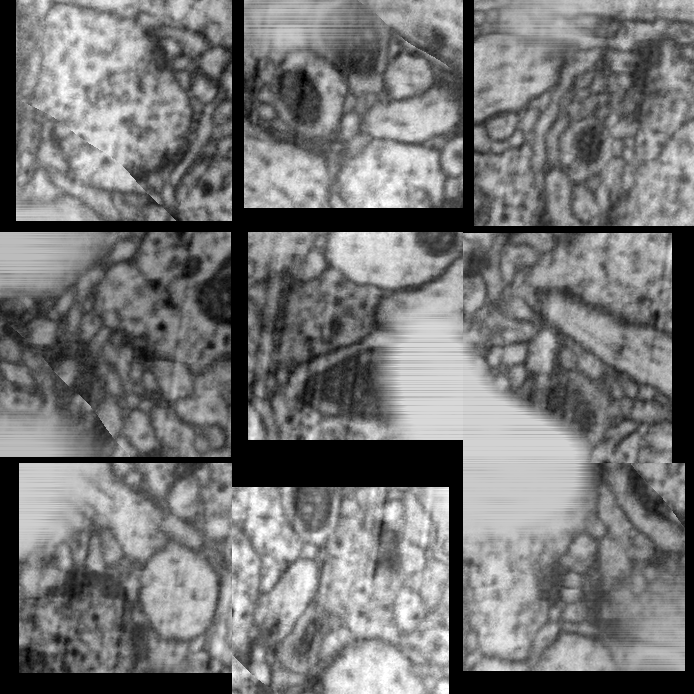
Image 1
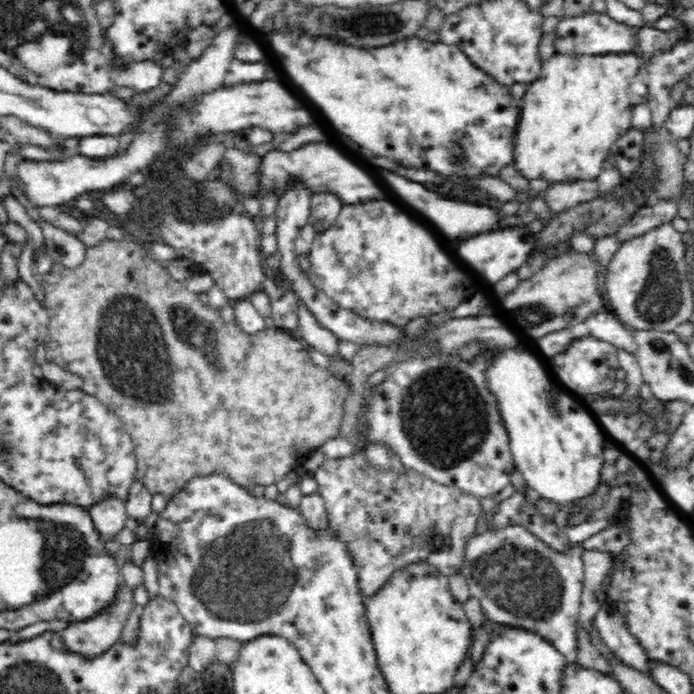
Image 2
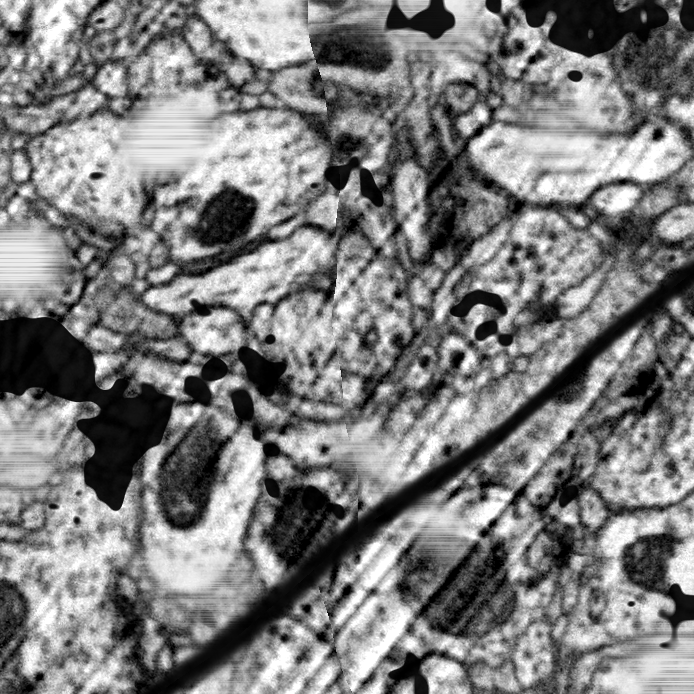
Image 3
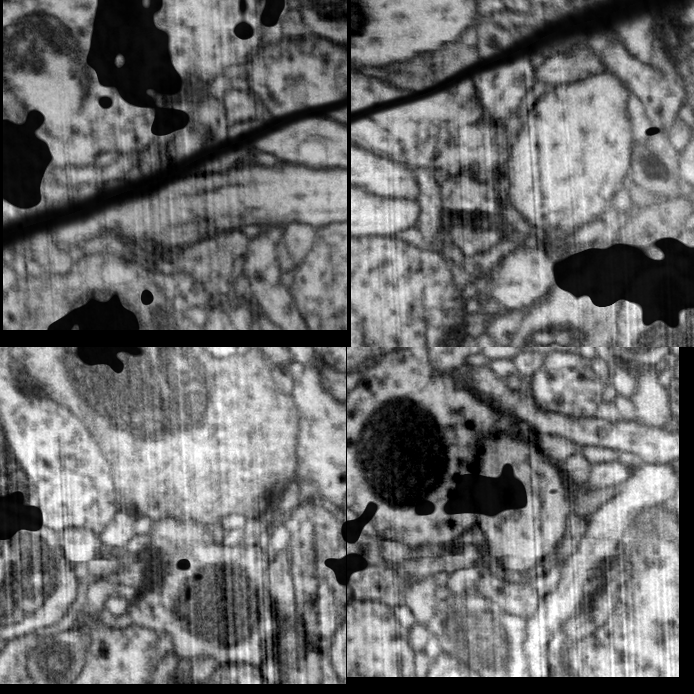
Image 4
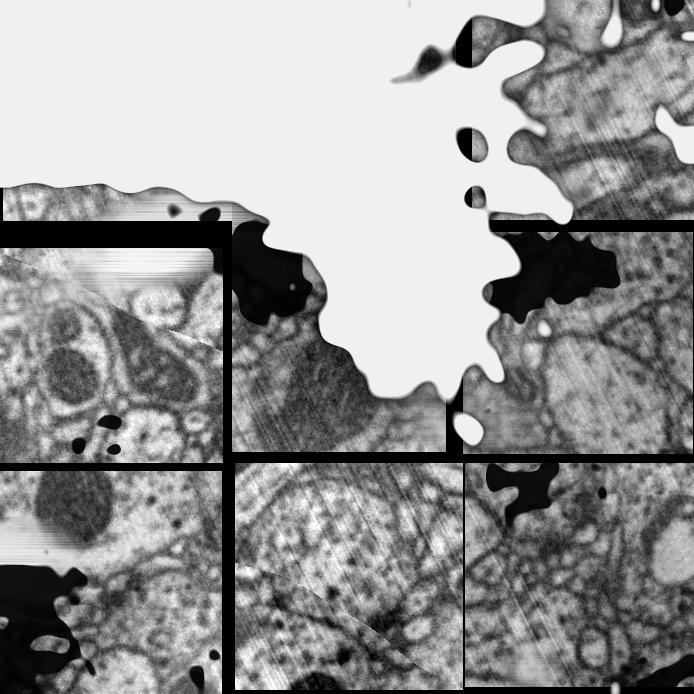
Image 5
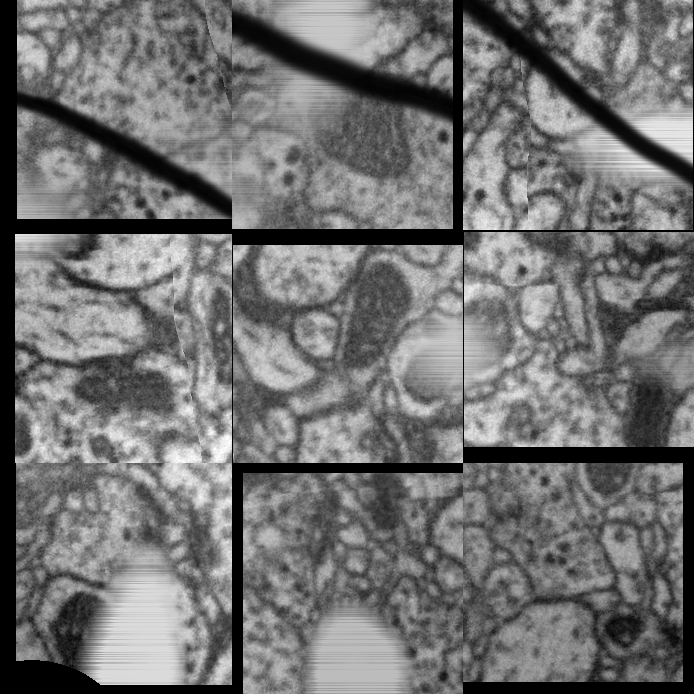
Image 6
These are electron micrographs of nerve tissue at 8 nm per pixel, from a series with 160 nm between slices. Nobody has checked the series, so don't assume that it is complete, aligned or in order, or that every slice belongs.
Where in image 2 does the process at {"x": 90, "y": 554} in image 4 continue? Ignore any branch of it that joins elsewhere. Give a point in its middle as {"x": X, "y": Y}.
{"x": 108, "y": 516}

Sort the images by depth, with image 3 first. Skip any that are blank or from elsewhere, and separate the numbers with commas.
3, 2, 4, 5, 6, 1

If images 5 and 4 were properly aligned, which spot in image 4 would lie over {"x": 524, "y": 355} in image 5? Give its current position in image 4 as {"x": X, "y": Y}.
{"x": 638, "y": 104}

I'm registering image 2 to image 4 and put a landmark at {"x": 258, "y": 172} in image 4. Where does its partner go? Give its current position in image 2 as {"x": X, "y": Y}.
{"x": 278, "y": 153}

